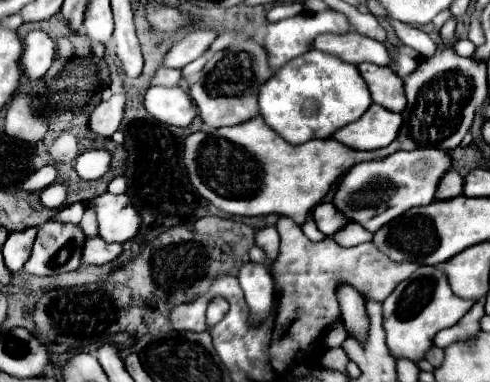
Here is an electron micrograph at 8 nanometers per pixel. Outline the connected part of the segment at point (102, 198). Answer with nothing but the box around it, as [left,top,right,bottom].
[85,192,141,244]

